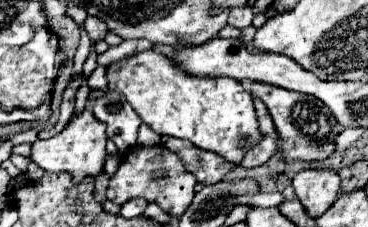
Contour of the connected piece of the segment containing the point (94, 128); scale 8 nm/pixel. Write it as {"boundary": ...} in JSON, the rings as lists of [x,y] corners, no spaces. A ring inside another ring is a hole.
{"boundary":[[[85,110],[83,114],[73,118],[61,134],[57,134],[49,140],[37,140],[31,150],[31,160],[37,162],[43,170],[67,172],[67,174],[71,174],[73,182],[79,184],[79,182],[83,182],[83,178],[99,176],[103,172],[103,164],[107,158],[105,144],[107,144],[107,134],[105,134],[103,124],[99,124],[99,120],[95,120],[91,116],[91,112]]]}

